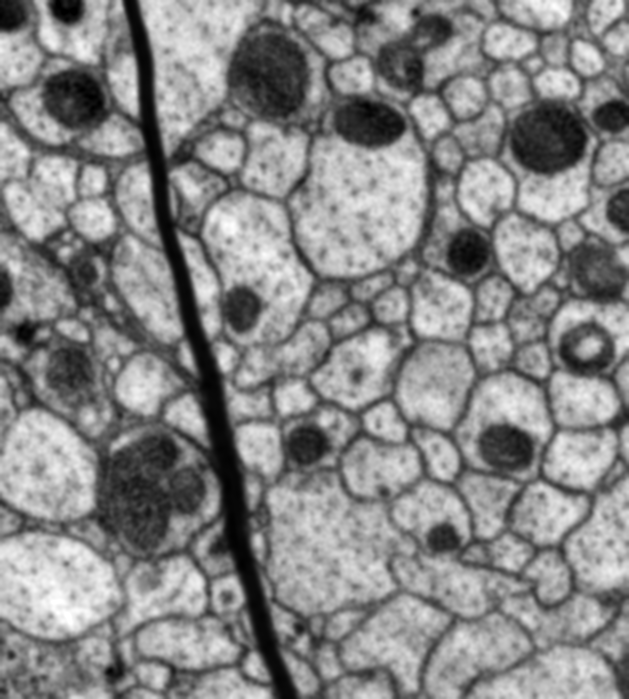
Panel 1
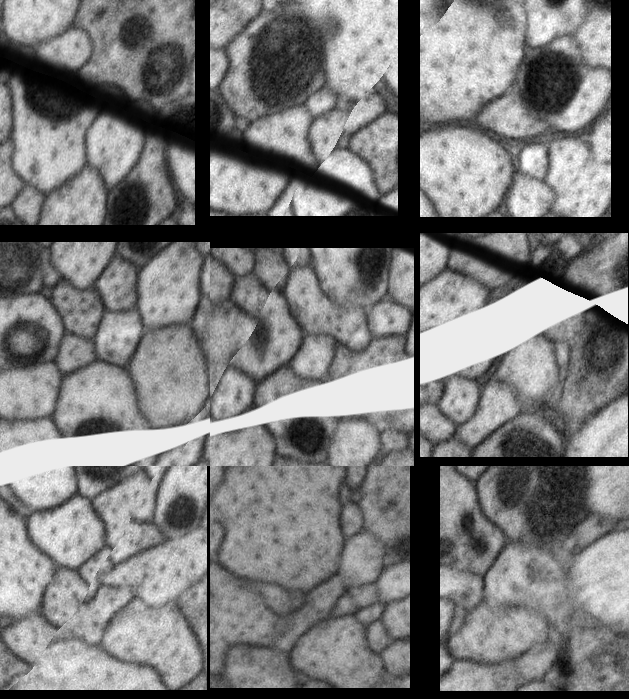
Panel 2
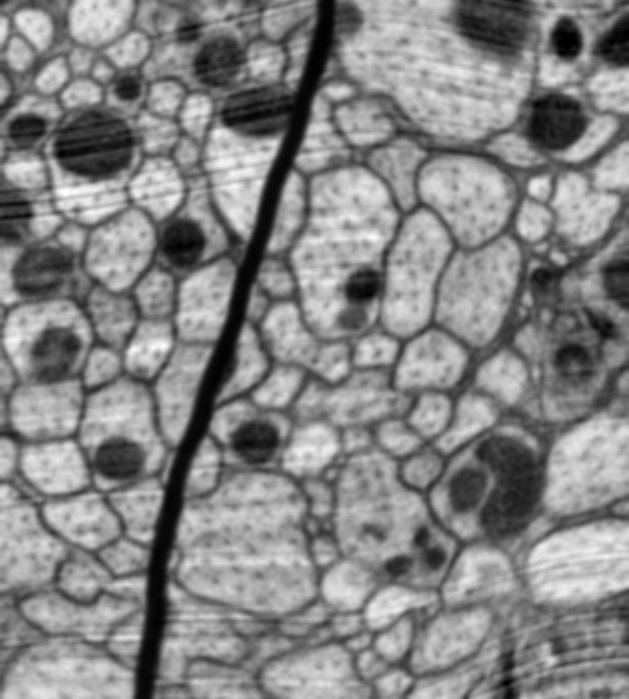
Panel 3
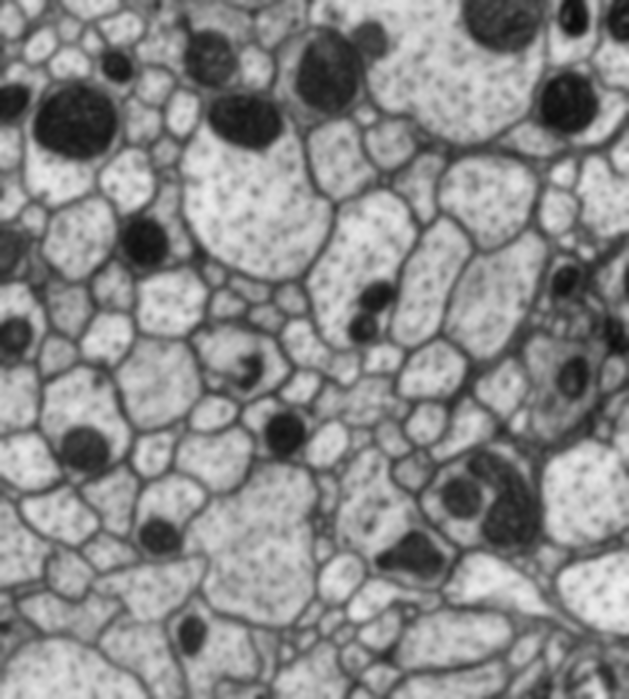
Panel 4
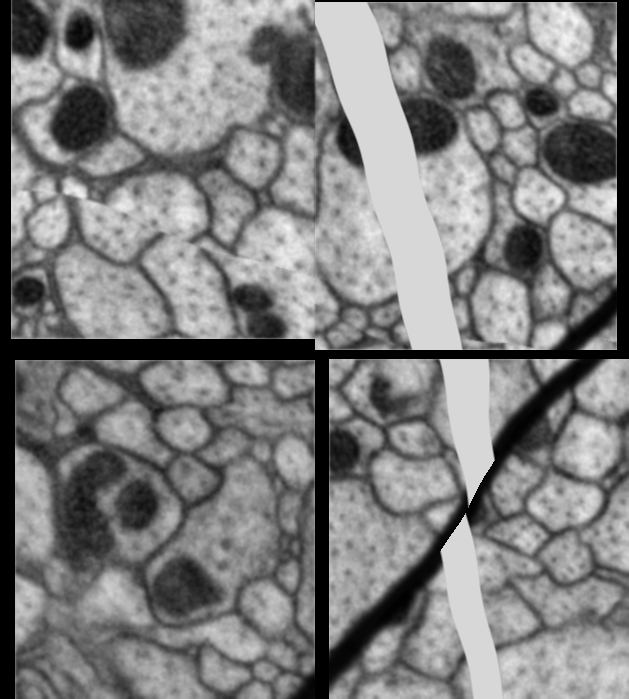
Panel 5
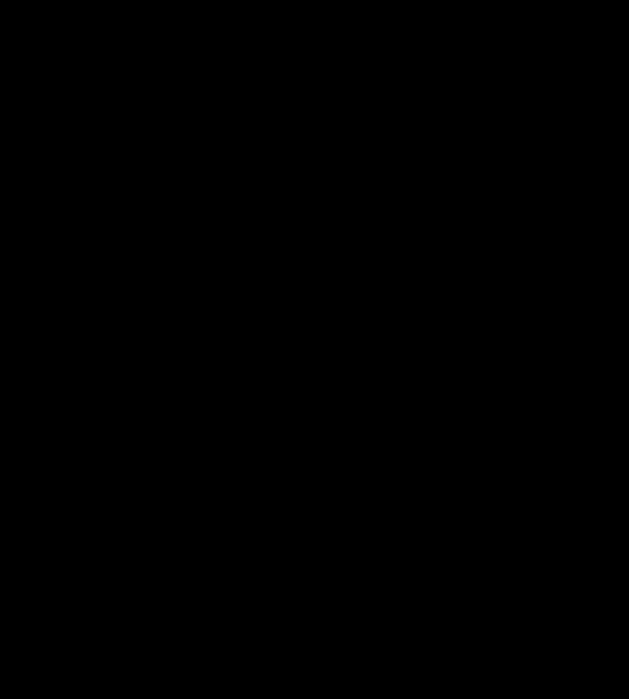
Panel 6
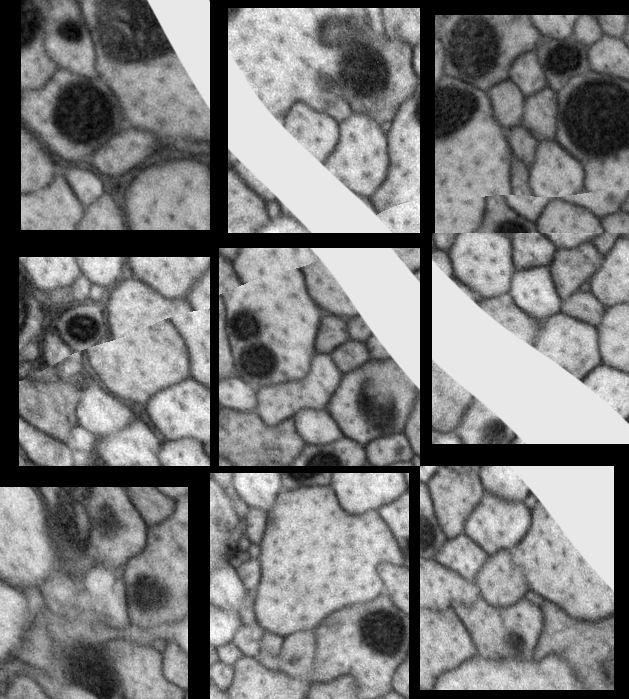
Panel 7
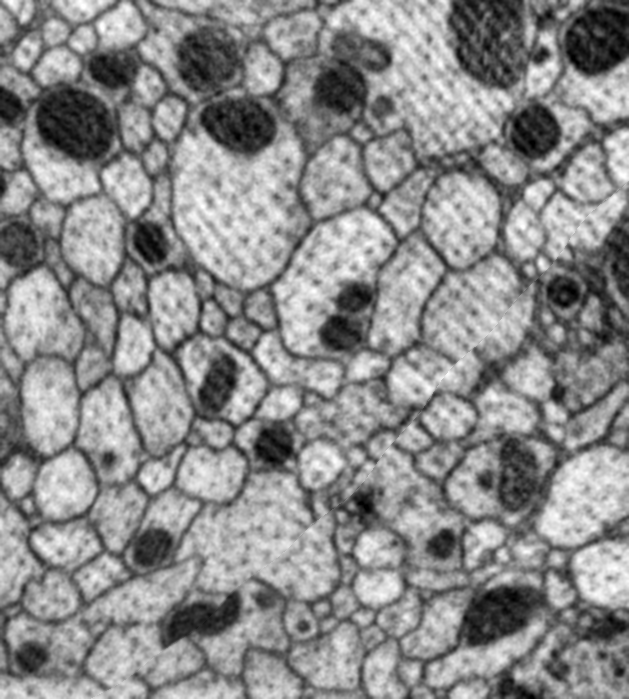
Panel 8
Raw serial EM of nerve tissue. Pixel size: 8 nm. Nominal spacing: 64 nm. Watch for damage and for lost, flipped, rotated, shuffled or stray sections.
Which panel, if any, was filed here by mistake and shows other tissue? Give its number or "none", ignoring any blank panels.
none

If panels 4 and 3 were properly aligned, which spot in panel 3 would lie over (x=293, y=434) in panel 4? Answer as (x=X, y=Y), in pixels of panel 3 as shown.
(x=264, y=442)

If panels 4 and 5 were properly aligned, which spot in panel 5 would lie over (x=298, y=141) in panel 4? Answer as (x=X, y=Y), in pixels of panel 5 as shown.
(x=323, y=162)

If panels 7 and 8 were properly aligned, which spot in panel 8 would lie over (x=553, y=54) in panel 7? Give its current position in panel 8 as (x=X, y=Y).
(x=119, y=67)

